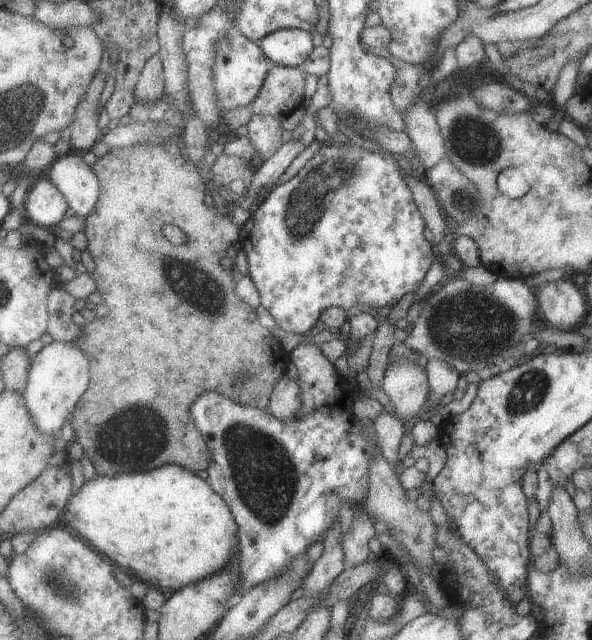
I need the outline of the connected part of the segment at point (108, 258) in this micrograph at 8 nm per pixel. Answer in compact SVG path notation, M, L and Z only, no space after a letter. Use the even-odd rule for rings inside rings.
M183 132L180 137L168 138L160 146L158 144L154 144L154 146L152 144L136 144L130 148L110 149L105 156L97 158L93 166L93 170L100 178L101 196L96 208L87 217L85 236L87 237L87 250L95 262L95 269L91 275L96 280L97 291L103 295L103 304L108 309L112 308L112 312L106 318L100 316L92 321L86 321L82 326L84 334L74 342L89 356L92 379L89 391L82 396L81 402L78 402L71 419L71 427L73 428L73 439L81 444L84 456L92 462L97 471L96 476L118 476L118 474L130 474L142 472L142 470L148 472L148 470L156 470L158 466L162 467L164 464L176 464L194 473L208 471L213 463L213 454L208 447L205 436L198 429L197 423L192 420L192 412L190 412L190 406L194 404L196 396L206 390L216 388L220 392L231 395L234 402L239 404L269 408L274 388L286 375L288 364L291 362L291 356L284 351L284 346L272 336L268 328L262 326L256 310L238 296L236 290L238 276L235 271L222 266L227 247L234 246L234 242L239 243L242 226L236 225L228 214L219 214L221 210L215 205L208 207L204 204L208 189L198 168L182 152L182 135ZM167 224L180 228L188 237L187 242L178 246L170 244L164 236L164 226Z

